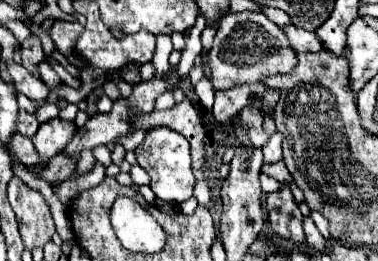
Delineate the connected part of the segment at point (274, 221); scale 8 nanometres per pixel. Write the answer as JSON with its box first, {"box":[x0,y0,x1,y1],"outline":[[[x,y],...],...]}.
{"box":[265,183,305,243],"outline":[[[281,183],[279,191],[267,193],[265,197],[265,209],[267,209],[267,221],[269,227],[285,237],[291,239],[295,243],[303,243],[305,235],[303,235],[303,227],[301,227],[301,211],[293,199],[291,193],[291,185],[289,183]]]}

